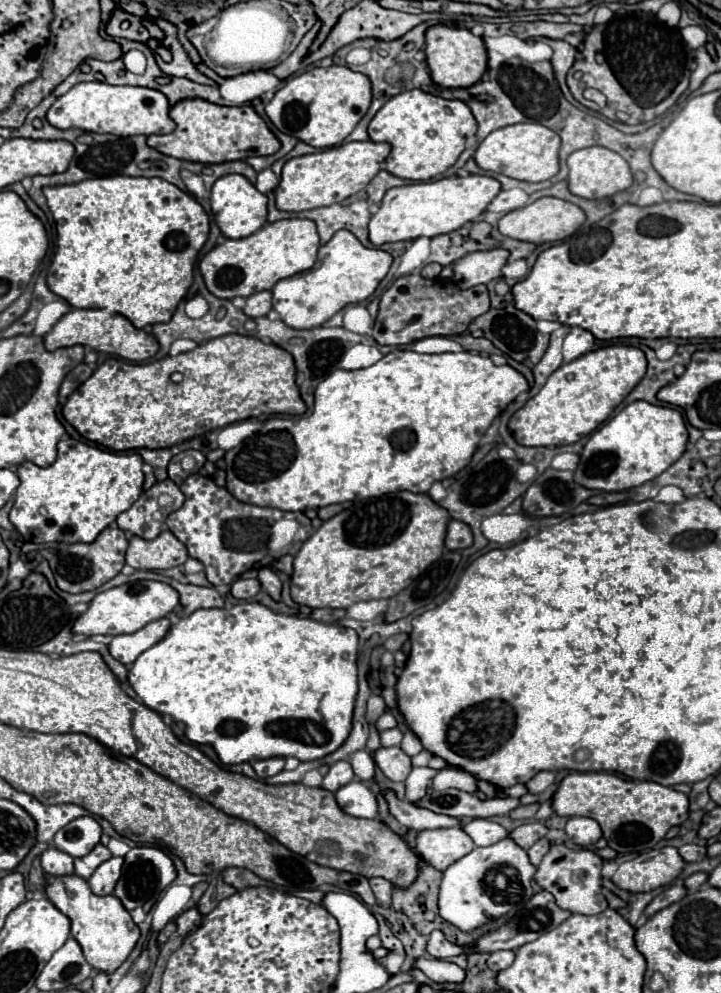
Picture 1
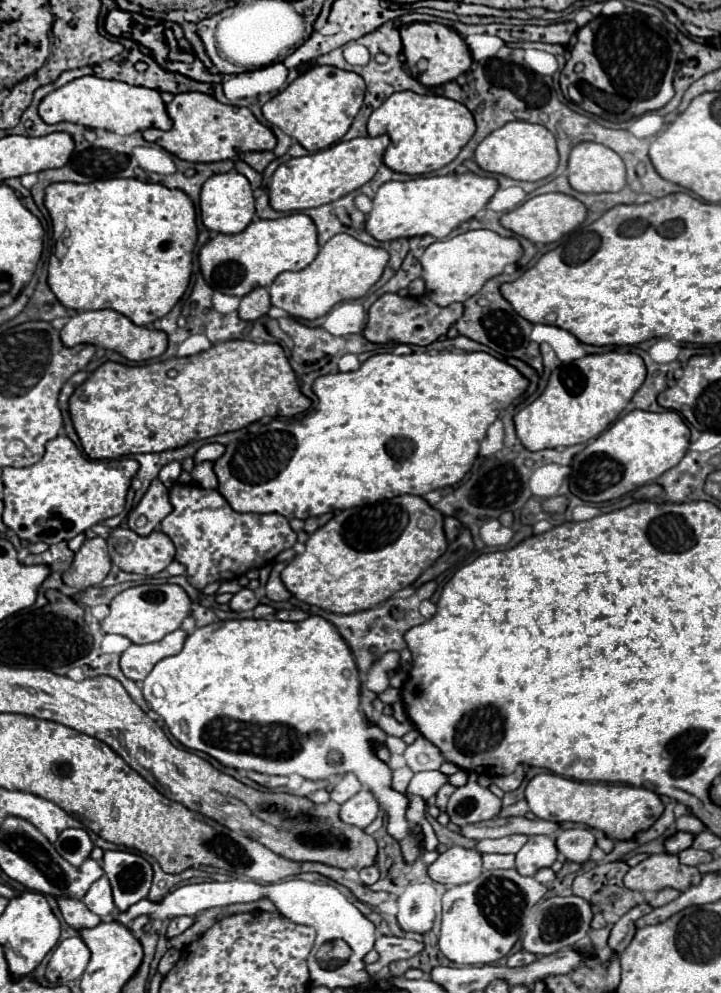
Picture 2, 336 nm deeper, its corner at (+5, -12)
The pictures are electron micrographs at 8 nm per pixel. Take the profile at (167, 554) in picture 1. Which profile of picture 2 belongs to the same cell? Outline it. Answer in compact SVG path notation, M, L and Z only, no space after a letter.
M113 529L109 539L109 557L121 569L139 575L155 575L169 567L175 559L173 541L161 533L153 531L147 537L139 537L131 529Z

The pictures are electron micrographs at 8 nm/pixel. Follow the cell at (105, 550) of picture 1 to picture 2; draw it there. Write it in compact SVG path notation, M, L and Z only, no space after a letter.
M93 537L83 543L71 567L61 575L61 579L67 587L85 589L91 585L99 585L107 577L109 569L111 559L107 553L107 541L103 537Z

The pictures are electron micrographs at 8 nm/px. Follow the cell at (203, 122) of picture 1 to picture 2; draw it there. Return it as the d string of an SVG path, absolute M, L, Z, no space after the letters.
M179 93L167 105L167 113L173 121L173 129L171 131L147 129L143 133L143 139L161 145L165 151L183 161L215 163L225 159L239 159L243 153L249 151L273 151L277 143L271 129L261 125L249 109L223 105L213 95Z

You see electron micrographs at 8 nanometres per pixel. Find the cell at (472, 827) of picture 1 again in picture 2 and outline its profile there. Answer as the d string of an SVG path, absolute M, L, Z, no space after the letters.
M485 853L483 857L483 867L485 869L511 869L515 867L515 855L491 855Z

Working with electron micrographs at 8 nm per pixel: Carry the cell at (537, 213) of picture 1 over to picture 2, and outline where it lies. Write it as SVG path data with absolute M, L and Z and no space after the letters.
M547 193L525 201L521 207L513 209L511 213L505 213L501 217L501 225L505 229L511 229L515 235L529 239L531 243L553 243L559 241L563 235L571 233L573 229L577 229L585 221L585 215L587 209L581 201L563 193Z

